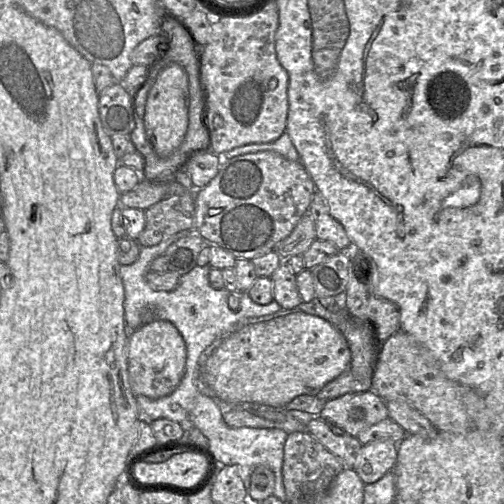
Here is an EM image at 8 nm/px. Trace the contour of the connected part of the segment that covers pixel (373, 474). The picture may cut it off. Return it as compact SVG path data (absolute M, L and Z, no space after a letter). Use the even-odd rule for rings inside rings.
M377 441L362 445L353 470L364 484L371 484L392 471L397 459L397 447L391 441Z

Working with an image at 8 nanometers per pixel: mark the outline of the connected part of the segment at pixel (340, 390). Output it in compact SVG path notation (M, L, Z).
M348 340L347 343L351 352L351 362L348 369L328 382L316 395L317 398L331 400L345 394L362 393L371 390L372 376L369 376L369 372L368 375L354 375L354 354Z

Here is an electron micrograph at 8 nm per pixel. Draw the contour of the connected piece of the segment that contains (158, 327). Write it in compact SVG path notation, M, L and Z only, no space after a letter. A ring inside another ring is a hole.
M156 320L128 332L127 368L130 388L135 395L158 399L174 392L180 384L186 366L186 345L169 321Z

